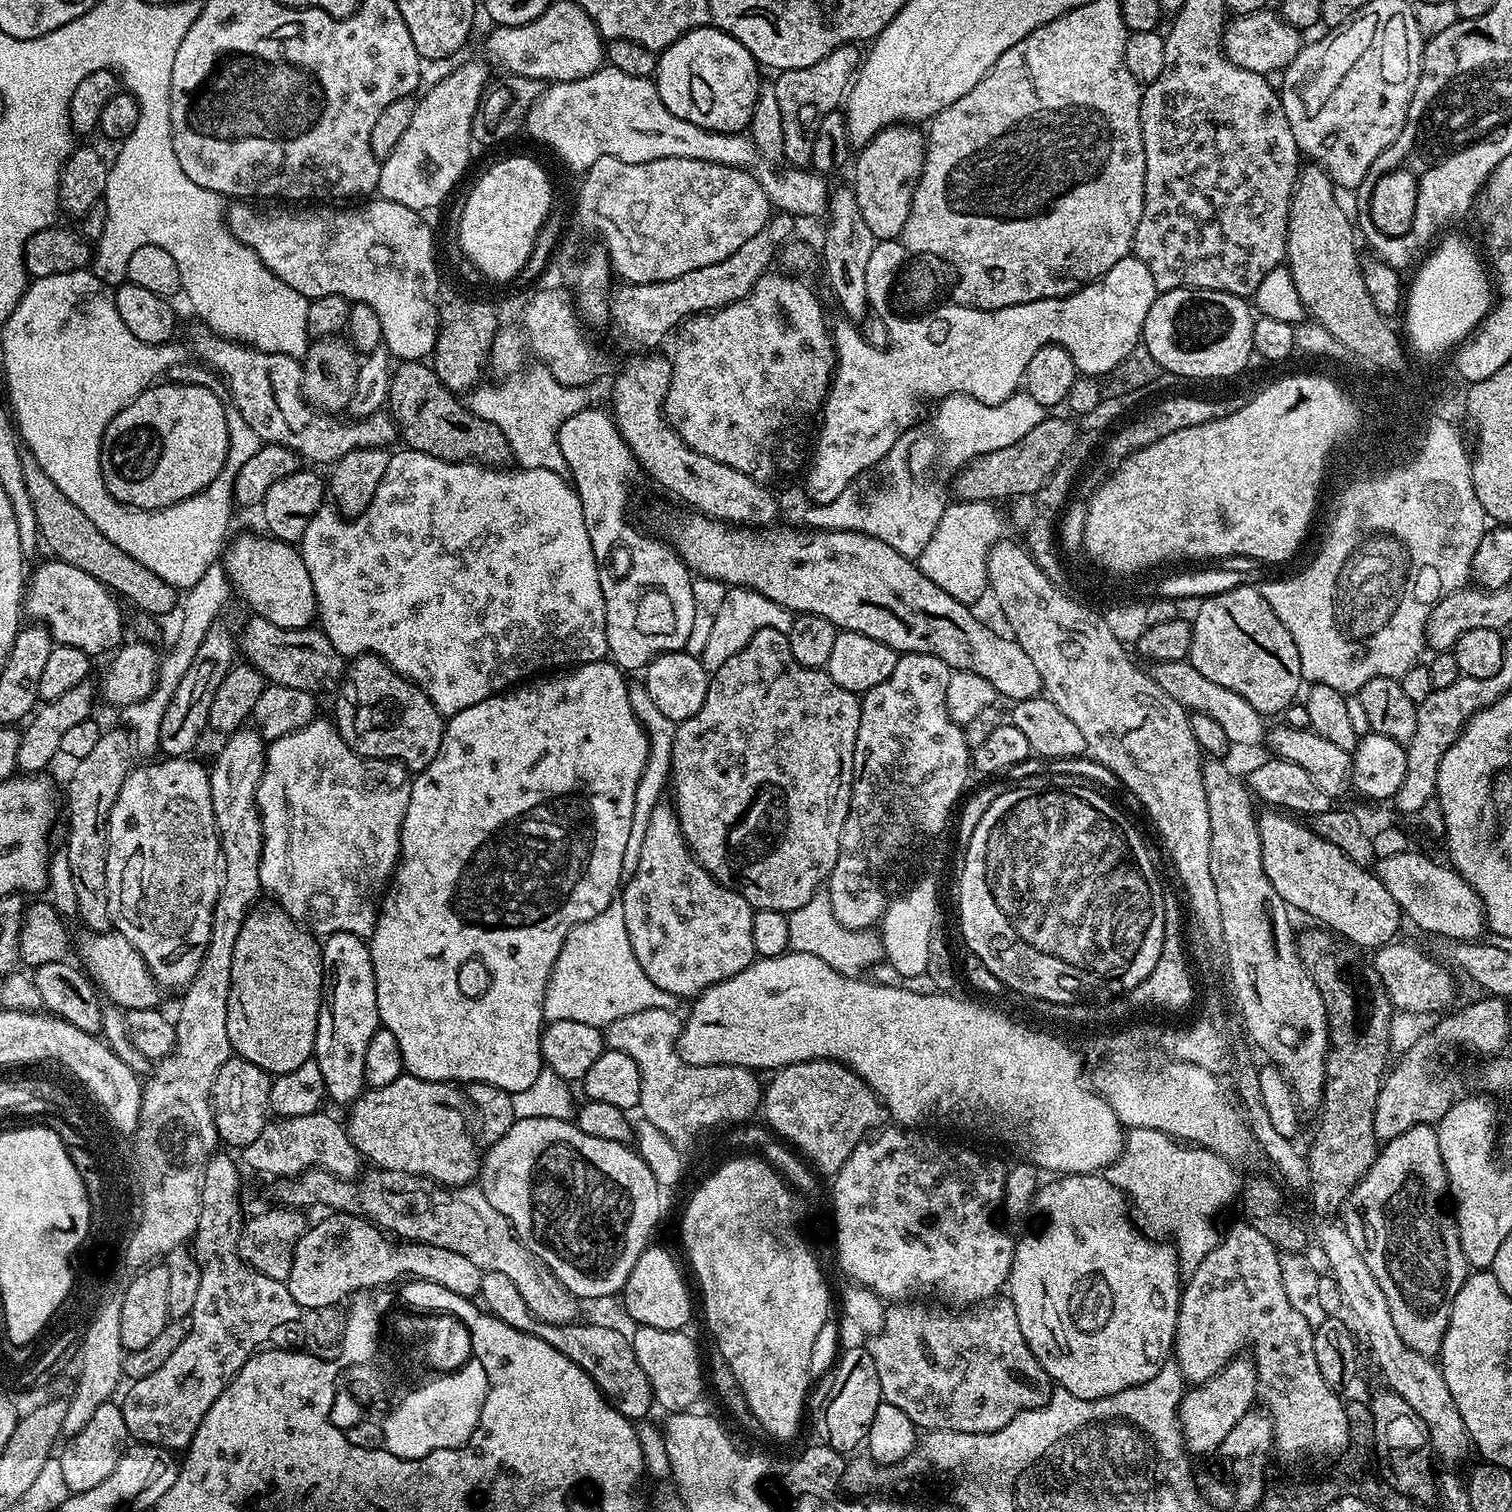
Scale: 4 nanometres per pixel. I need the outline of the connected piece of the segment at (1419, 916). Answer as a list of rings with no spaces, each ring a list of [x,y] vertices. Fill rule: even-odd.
[[[1409,850],[1402,854],[1390,854],[1390,858],[1379,858],[1375,861],[1374,871],[1376,877],[1390,890],[1394,902],[1398,902],[1401,913],[1412,924],[1417,924],[1424,932],[1429,932],[1429,937],[1443,938],[1453,942],[1476,942],[1485,935],[1486,925],[1484,922],[1484,907],[1476,892],[1469,884],[1457,874],[1454,868],[1447,863],[1439,864],[1420,852]]]

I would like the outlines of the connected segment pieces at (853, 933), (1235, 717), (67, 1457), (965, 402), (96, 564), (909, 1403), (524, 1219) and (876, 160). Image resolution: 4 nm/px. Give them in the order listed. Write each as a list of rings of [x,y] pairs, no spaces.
[[[827,894],[812,896],[806,906],[787,913],[787,917],[790,922],[789,949],[802,954],[814,954],[814,958],[822,958],[822,962],[834,966],[834,970],[843,976],[859,977],[884,960],[884,944],[879,931],[842,926],[842,922],[838,922],[834,916]]]
[[[1187,660],[1156,664],[1153,669],[1150,675],[1158,686],[1166,690],[1175,702],[1180,703],[1189,713],[1201,712],[1214,718],[1226,732],[1232,746],[1241,744],[1244,748],[1252,748],[1255,744],[1265,743],[1265,717],[1261,716],[1258,710],[1254,710],[1254,706],[1250,706],[1250,702],[1246,702],[1242,694],[1234,694],[1234,690],[1226,690],[1226,686],[1218,686],[1218,682],[1210,682],[1210,678],[1198,674],[1198,670],[1194,670],[1194,666]]]
[[[116,1402],[98,1406],[90,1422],[86,1422],[86,1426],[82,1426],[82,1430],[78,1430],[78,1434],[71,1437],[67,1443],[64,1453],[60,1456],[60,1476],[68,1487],[67,1491],[85,1492],[98,1486],[98,1482],[110,1478],[114,1466],[118,1466],[122,1458],[124,1449],[130,1444],[123,1407]]]
[[[1026,390],[1016,391],[1000,404],[987,404],[978,402],[973,396],[953,394],[944,397],[935,408],[928,429],[909,446],[904,461],[896,469],[886,469],[877,484],[842,490],[832,505],[809,507],[807,527],[822,532],[861,532],[894,546],[898,554],[919,558],[922,550],[926,550],[926,542],[934,538],[938,518],[942,518],[950,503],[950,485],[956,473],[980,456],[1002,450],[1002,446],[1014,446],[1018,438],[1030,434],[1046,415],[1044,407],[1034,402]]]
[[[27,450],[21,451],[22,458],[22,478],[26,482],[26,490],[30,494],[30,506],[34,510],[34,518],[40,527],[41,541],[46,545],[53,557],[62,562],[70,562],[70,566],[78,566],[78,570],[86,570],[90,578],[98,578],[108,588],[112,589],[117,597],[130,600],[137,604],[141,613],[147,614],[153,618],[161,618],[172,607],[177,607],[178,592],[177,589],[170,587],[154,570],[148,570],[138,562],[138,558],[130,558],[126,550],[118,550],[62,490],[58,490],[58,485],[46,475],[46,470],[38,466],[38,458],[30,454]]]
[[[996,1298],[983,1306],[976,1306],[971,1310],[957,1311],[960,1312],[957,1316],[952,1312],[947,1312],[947,1310],[952,1311],[947,1307],[944,1307],[945,1309],[927,1308],[924,1304],[916,1303],[920,1302],[893,1303],[884,1313],[884,1325],[880,1327],[879,1332],[869,1339],[872,1341],[867,1341],[866,1347],[868,1353],[874,1358],[874,1370],[878,1370],[878,1382],[880,1383],[880,1395],[883,1403],[898,1406],[898,1410],[902,1410],[902,1414],[906,1414],[906,1418],[910,1418],[917,1429],[933,1428],[934,1431],[940,1432],[939,1434],[949,1432],[982,1434],[983,1432],[1002,1430],[1002,1426],[1009,1424],[1018,1413],[1040,1408],[1052,1397],[1054,1381],[1048,1377],[1046,1370],[1038,1362],[1038,1358],[1034,1358],[1030,1346],[1026,1346],[1026,1338],[1022,1338],[1022,1330],[1018,1326],[1018,1314],[1014,1310],[1011,1299]]]
[[[558,1118],[517,1119],[514,1126],[510,1126],[510,1130],[502,1134],[502,1138],[491,1141],[487,1148],[480,1161],[478,1187],[486,1194],[490,1206],[494,1206],[498,1214],[502,1214],[512,1223],[516,1237],[536,1255],[537,1260],[541,1260],[556,1275],[561,1286],[581,1301],[600,1300],[603,1296],[614,1295],[615,1292],[616,1295],[623,1293],[626,1282],[630,1278],[630,1270],[634,1270],[634,1262],[638,1262],[645,1248],[649,1247],[651,1240],[648,1239],[651,1238],[652,1231],[655,1230],[656,1223],[660,1220],[662,1188],[655,1181],[637,1149],[618,1142],[606,1142],[606,1138],[590,1138],[590,1134],[582,1134],[582,1130],[578,1130],[575,1123]]]
[[[892,125],[884,128],[866,145],[856,160],[852,189],[859,212],[878,242],[891,242],[903,233],[912,205],[913,192],[924,165],[927,139],[913,125]]]

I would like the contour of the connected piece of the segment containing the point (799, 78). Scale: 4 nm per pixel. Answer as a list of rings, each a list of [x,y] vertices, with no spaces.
[[[856,44],[838,46],[814,66],[802,70],[786,70],[774,80],[778,107],[782,109],[782,142],[784,160],[789,165],[807,169],[812,163],[812,147],[818,126],[826,114],[837,111],[845,103],[846,93],[862,63],[862,52]]]

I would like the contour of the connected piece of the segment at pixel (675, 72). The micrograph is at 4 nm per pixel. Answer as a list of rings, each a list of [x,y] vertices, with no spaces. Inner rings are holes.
[[[709,26],[690,29],[682,38],[678,38],[678,42],[659,53],[654,83],[670,114],[678,114],[678,118],[686,118],[686,122],[694,122],[694,126],[702,126],[711,132],[744,132],[752,123],[752,115],[758,102],[762,83],[759,71],[761,69],[756,59],[750,54],[750,50],[746,50],[746,46],[742,46],[742,42]]]

